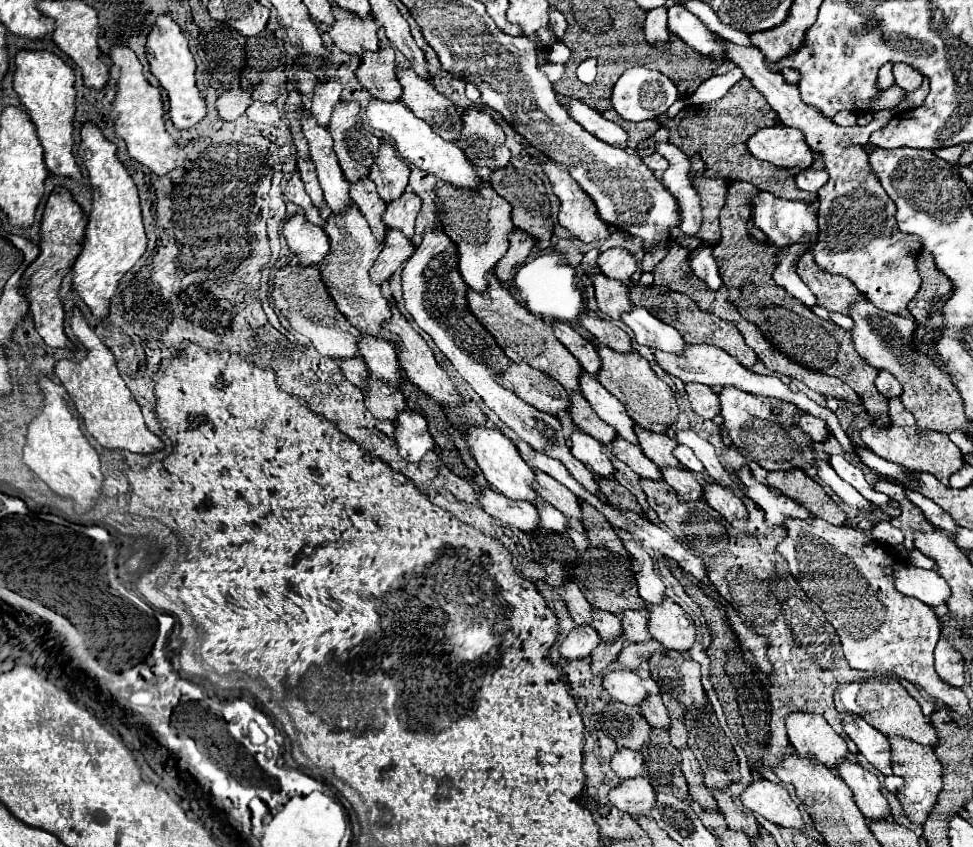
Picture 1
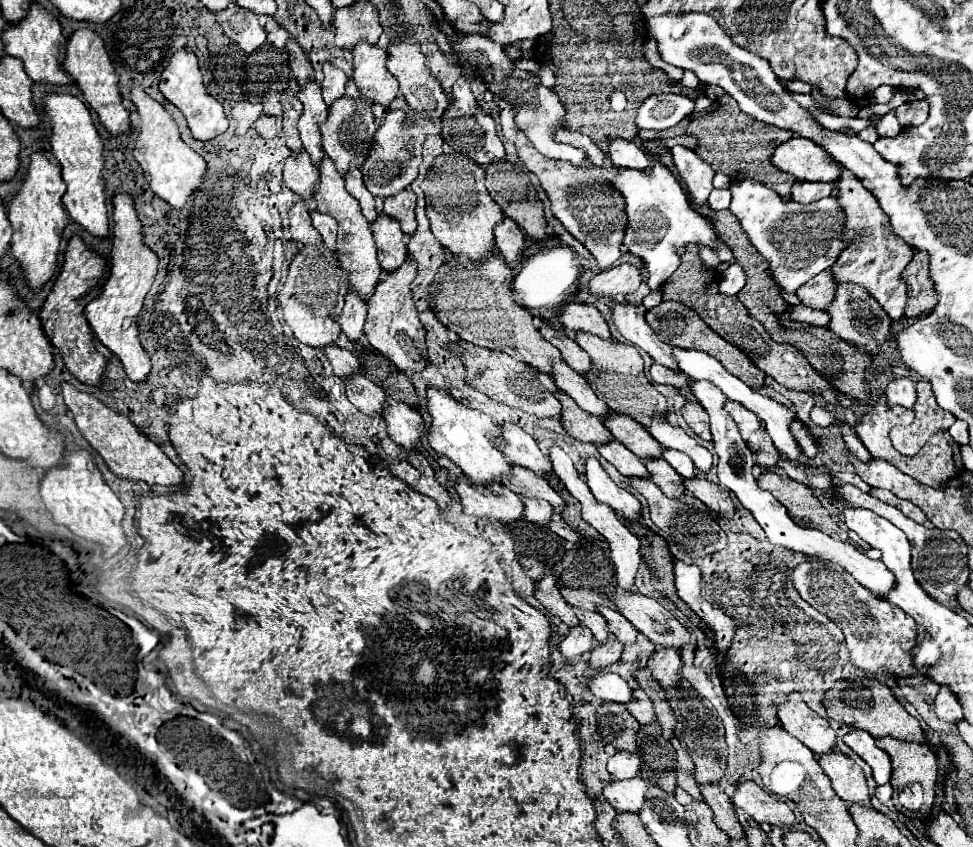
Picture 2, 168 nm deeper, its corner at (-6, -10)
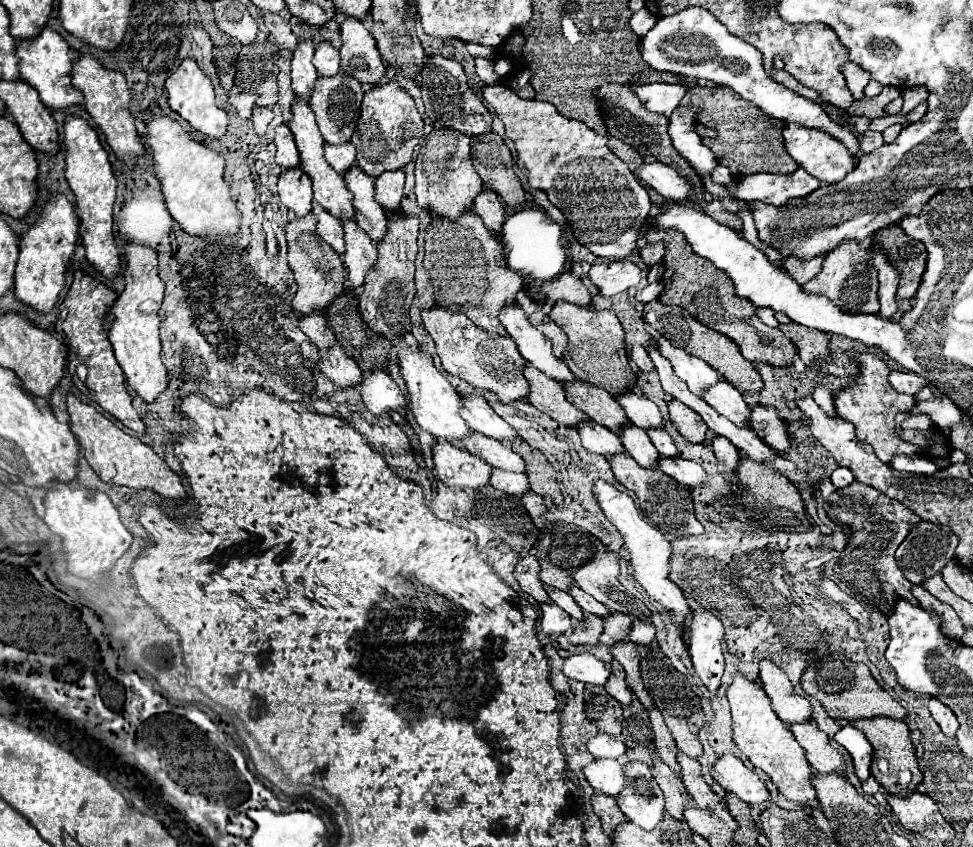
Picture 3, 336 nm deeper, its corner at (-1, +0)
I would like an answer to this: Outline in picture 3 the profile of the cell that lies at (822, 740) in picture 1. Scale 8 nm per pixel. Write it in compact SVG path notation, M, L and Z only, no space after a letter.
M770 659L760 661L760 681L768 699L772 701L772 709L786 725L810 721L810 701L794 691L786 673Z

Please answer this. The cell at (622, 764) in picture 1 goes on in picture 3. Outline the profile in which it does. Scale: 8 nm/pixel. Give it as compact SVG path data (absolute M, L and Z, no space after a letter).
M598 733L596 737L590 737L586 741L588 751L594 757L608 757L608 759L620 759L626 753L626 745L622 741L618 741L612 735L606 733Z

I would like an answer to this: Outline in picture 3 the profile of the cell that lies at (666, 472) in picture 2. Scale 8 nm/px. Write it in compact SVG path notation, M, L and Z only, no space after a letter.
M626 425L626 427L620 431L618 437L620 437L624 449L632 455L632 459L634 459L638 465L648 467L648 469L658 467L658 457L660 457L660 453L656 453L656 447L652 445L652 441L650 441L650 437L646 435L644 429L634 427L634 425Z

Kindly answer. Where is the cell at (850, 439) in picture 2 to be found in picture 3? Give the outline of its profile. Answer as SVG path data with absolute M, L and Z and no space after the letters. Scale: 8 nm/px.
M816 385L812 389L812 399L824 409L824 411L834 411L834 401L832 401L832 393L828 391L826 385Z

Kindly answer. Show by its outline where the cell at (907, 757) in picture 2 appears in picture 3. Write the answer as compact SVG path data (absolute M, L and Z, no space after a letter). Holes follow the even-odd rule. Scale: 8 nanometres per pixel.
M872 717L872 719L856 719L856 721L850 721L852 727L860 729L866 739L870 741L872 749L874 749L874 757L872 757L872 769L870 769L870 775L888 791L888 793L898 793L898 795L908 795L912 791L916 791L916 787L920 785L922 781L922 773L918 769L918 759L916 759L916 753L914 753L914 745L912 745L912 739L910 739L910 731L906 727L904 721L896 721L896 719L888 719L888 717ZM898 769L910 769L912 773L912 781L908 785L906 791L902 791L898 787Z

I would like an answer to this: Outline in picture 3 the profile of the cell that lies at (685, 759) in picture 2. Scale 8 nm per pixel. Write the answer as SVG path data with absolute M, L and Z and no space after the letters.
M654 707L654 709L648 709L648 715L650 715L650 719L652 719L652 731L654 731L654 739L656 739L656 753L660 755L660 759L662 759L670 769L680 771L678 761L676 761L676 753L678 753L676 743L674 743L674 739L672 739L672 735L670 735L670 731L668 731L668 727L666 727L660 711Z

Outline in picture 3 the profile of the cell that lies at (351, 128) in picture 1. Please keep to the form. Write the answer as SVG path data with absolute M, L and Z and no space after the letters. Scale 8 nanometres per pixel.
M338 73L336 77L318 77L314 83L314 91L310 97L310 107L316 115L320 133L326 143L338 145L350 141L350 135L354 133L358 115L360 115L360 105L362 105L362 85L354 79L348 77L346 73Z

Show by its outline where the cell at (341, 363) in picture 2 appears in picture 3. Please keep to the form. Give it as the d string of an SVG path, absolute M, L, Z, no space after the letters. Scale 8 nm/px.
M312 311L312 313L304 315L300 319L300 329L316 343L318 349L326 349L326 347L332 347L336 343L336 337L328 329L326 319L320 311Z

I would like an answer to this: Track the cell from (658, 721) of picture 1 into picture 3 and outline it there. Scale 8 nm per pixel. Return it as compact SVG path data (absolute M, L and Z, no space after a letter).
M614 659L614 661L610 661L610 669L612 669L612 677L608 679L608 685L604 685L604 689L606 689L620 705L630 705L630 703L632 703L632 693L630 693L628 683L626 683L624 667Z

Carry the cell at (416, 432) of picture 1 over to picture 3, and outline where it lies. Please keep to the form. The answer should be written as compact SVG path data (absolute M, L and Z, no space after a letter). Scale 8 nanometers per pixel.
M382 369L364 373L362 381L358 383L358 389L360 389L364 405L374 415L386 415L390 411L404 411L406 409L402 391L392 381L392 377Z

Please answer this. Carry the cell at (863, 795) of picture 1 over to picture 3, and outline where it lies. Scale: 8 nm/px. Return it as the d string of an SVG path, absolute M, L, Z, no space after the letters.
M814 721L788 725L794 739L806 753L806 761L820 773L842 773L844 771L844 757L830 747L830 739L824 731L816 727Z

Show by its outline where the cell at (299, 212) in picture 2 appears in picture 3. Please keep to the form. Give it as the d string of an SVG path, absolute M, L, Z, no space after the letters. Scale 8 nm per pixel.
M286 169L278 177L278 193L280 201L290 209L292 215L304 217L312 209L312 181L300 169Z

